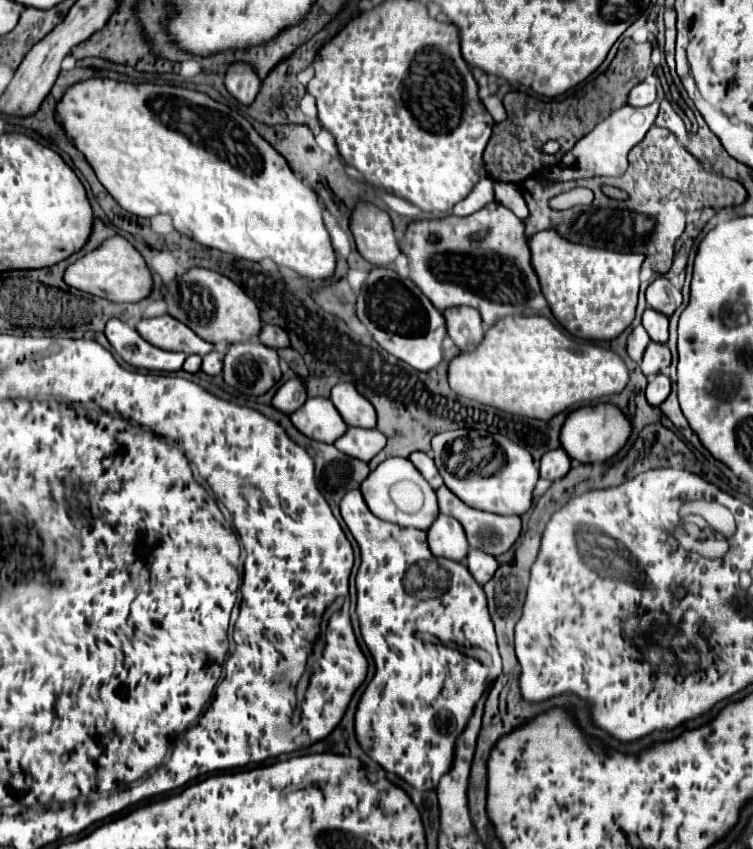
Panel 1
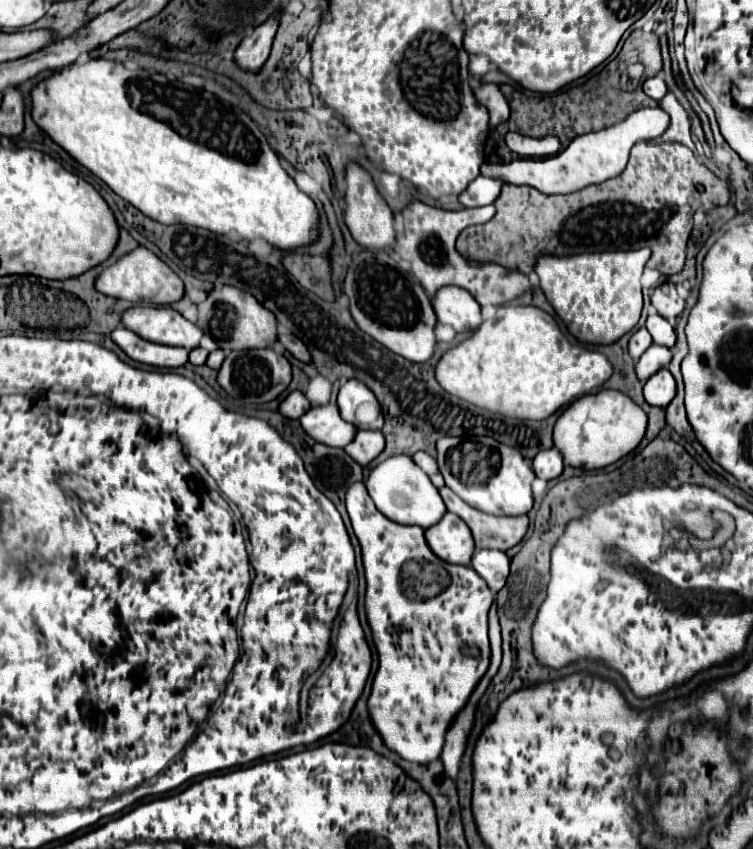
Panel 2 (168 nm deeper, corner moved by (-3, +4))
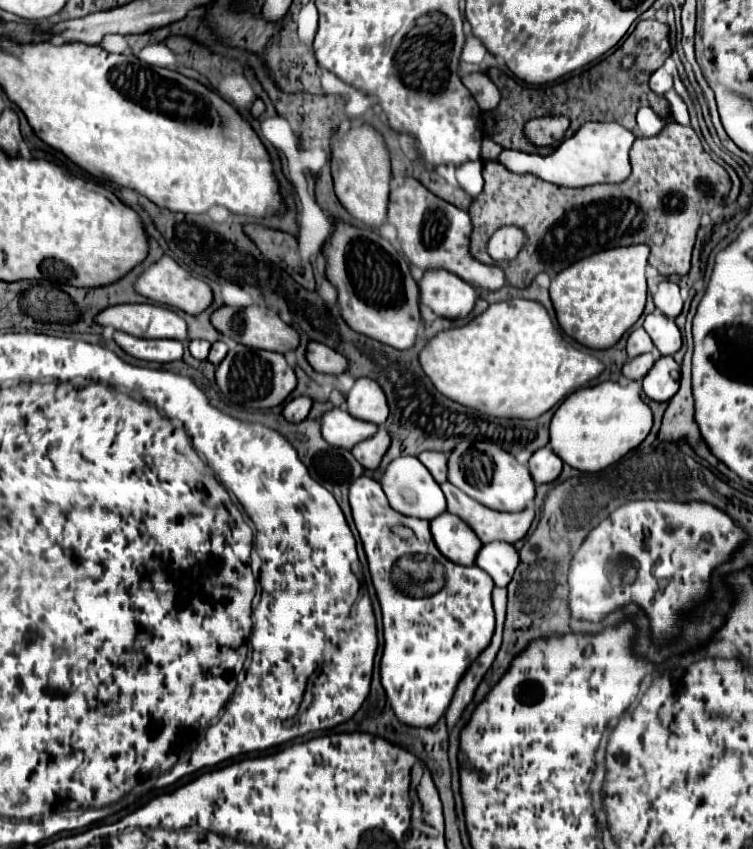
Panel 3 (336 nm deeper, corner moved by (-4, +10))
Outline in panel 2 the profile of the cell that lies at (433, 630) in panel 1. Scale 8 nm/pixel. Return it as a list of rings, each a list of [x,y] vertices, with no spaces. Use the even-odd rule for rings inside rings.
[[[353,483],[353,487],[349,487],[345,503],[353,531],[363,551],[363,567],[367,579],[365,613],[373,633],[375,649],[379,653],[379,669],[375,673],[371,695],[367,701],[369,717],[373,719],[373,727],[377,727],[377,733],[381,735],[389,751],[397,753],[409,763],[429,765],[439,759],[445,745],[445,731],[451,727],[457,711],[465,707],[465,701],[469,701],[473,687],[477,687],[479,679],[489,667],[491,651],[487,637],[487,613],[493,603],[493,593],[469,565],[453,565],[453,587],[437,595],[437,599],[425,603],[405,599],[399,587],[401,565],[409,559],[435,559],[435,553],[425,541],[423,529],[415,525],[399,525],[381,515],[363,483]]]

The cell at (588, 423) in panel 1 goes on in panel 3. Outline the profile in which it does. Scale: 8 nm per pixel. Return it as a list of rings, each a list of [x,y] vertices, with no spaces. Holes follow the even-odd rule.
[[[604,381],[594,387],[578,389],[556,409],[550,423],[550,447],[570,467],[596,473],[620,461],[630,449],[638,447],[652,429],[652,411],[640,399],[640,385]]]

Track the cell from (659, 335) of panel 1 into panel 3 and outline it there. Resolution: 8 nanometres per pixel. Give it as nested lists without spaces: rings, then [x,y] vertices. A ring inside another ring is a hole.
[[[652,311],[644,319],[644,331],[650,335],[652,343],[662,355],[674,355],[682,347],[680,329],[672,319],[662,315],[662,311]]]

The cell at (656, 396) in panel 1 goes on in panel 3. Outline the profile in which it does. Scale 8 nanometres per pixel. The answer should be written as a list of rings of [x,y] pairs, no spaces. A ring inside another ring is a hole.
[[[658,357],[644,377],[644,393],[654,401],[670,401],[680,385],[680,365],[674,357]]]

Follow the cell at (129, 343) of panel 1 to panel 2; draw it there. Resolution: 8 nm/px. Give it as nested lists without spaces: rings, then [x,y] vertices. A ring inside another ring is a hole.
[[[117,327],[111,333],[111,339],[133,359],[145,365],[153,365],[153,367],[181,367],[187,363],[187,355],[189,351],[183,347],[169,347],[169,345],[159,345],[159,343],[151,343],[143,337],[139,337],[137,333],[125,329],[125,327]]]

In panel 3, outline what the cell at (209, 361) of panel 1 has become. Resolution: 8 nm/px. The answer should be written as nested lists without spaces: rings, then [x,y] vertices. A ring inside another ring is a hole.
[[[222,341],[212,343],[212,349],[210,349],[210,355],[208,355],[208,361],[210,361],[212,365],[220,365],[220,361],[226,357],[226,351],[228,351],[226,343],[222,343]]]

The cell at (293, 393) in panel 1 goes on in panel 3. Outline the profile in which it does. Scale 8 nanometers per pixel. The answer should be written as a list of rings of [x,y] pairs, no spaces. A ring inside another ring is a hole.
[[[296,397],[290,403],[286,403],[284,417],[290,423],[300,423],[300,421],[304,421],[308,417],[310,407],[312,407],[312,399],[310,397]]]

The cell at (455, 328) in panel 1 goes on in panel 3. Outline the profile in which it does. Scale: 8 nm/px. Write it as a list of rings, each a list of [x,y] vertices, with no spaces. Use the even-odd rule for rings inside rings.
[[[434,269],[434,273],[422,275],[418,281],[420,303],[428,305],[438,317],[446,319],[464,319],[474,303],[478,293],[454,273],[446,273],[446,269]]]

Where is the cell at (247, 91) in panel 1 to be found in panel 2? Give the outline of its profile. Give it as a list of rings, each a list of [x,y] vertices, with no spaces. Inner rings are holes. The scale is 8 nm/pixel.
[[[271,17],[269,21],[265,21],[263,25],[259,25],[253,35],[245,37],[239,47],[235,49],[235,63],[241,69],[247,69],[251,73],[259,71],[271,51],[271,41],[275,37],[275,29],[277,29],[277,19]]]

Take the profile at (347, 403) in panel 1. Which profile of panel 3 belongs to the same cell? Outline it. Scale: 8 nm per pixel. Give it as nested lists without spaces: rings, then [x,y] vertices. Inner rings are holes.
[[[368,377],[358,379],[356,385],[350,389],[346,397],[346,407],[352,417],[370,421],[374,425],[384,425],[388,417],[386,395],[382,393],[382,387]]]

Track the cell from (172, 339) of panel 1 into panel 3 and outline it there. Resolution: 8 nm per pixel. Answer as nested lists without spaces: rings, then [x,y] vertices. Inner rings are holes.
[[[150,303],[134,305],[114,305],[100,311],[94,317],[100,327],[114,327],[116,331],[134,333],[134,337],[144,339],[186,339],[184,319],[166,307]]]

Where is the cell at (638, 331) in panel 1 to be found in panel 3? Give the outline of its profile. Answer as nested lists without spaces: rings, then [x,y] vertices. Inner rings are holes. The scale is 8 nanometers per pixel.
[[[638,327],[638,329],[634,329],[634,331],[630,333],[626,351],[628,351],[628,359],[634,359],[634,357],[638,357],[638,355],[642,355],[642,353],[652,353],[652,351],[654,351],[654,343],[652,343],[652,339],[648,337],[648,333],[646,333],[642,327]]]

